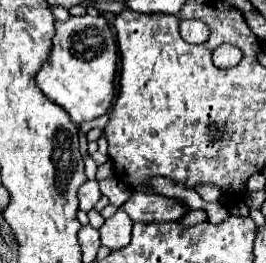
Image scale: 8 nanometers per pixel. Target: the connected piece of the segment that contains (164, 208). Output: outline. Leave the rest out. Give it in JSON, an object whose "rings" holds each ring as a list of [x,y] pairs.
{"rings":[[[132,192],[122,208],[134,222],[176,222],[186,214],[186,208],[170,198],[140,192]]]}

